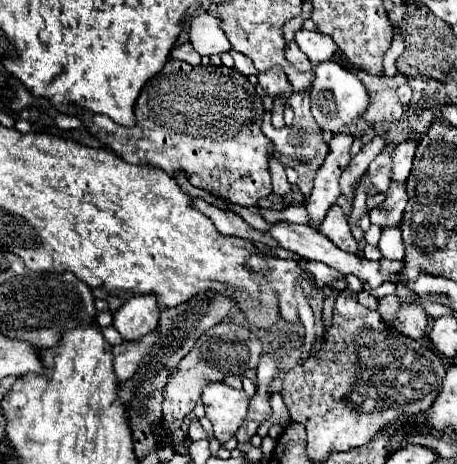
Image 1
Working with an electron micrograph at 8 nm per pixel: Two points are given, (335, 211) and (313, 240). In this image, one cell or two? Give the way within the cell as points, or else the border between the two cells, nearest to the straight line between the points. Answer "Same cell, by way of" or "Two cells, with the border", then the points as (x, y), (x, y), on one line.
Two cells, with the border (318, 230), (322, 234), (324, 234), (324, 236), (327, 236), (336, 246), (338, 246), (338, 248), (348, 251), (350, 254), (355, 254)

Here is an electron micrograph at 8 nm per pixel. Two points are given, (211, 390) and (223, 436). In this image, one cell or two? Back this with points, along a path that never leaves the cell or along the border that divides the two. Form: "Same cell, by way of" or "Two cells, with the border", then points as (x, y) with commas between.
Same cell, by way of (226, 414)

